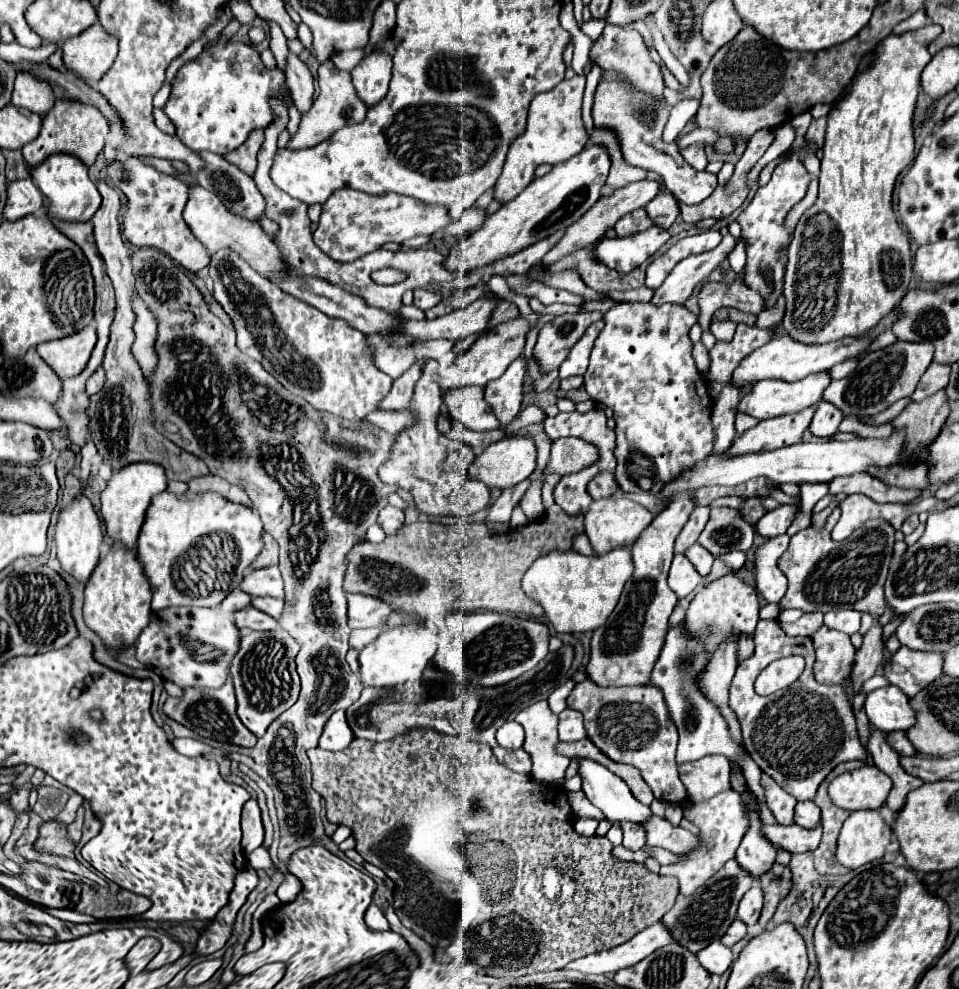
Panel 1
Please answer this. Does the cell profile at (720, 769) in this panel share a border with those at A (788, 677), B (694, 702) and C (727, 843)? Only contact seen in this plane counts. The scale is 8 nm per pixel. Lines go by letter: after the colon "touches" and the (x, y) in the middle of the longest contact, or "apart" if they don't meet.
A: apart
B: touches (706, 756)
C: touches (710, 798)

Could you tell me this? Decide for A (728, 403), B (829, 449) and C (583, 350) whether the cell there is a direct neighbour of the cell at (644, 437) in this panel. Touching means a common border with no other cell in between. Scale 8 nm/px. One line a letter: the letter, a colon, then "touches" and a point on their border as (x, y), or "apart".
A: touches (712, 427)
B: touches (684, 472)
C: touches (592, 347)

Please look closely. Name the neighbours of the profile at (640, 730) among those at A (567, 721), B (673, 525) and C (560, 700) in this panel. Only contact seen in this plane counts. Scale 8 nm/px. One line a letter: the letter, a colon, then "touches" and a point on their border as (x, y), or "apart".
A: touches (582, 719)
B: touches (616, 686)
C: touches (569, 694)

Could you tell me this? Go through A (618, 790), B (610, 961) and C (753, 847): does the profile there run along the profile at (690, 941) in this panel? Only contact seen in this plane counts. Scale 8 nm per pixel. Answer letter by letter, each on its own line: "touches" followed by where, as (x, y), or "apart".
A: apart
B: touches (668, 930)
C: touches (748, 872)

